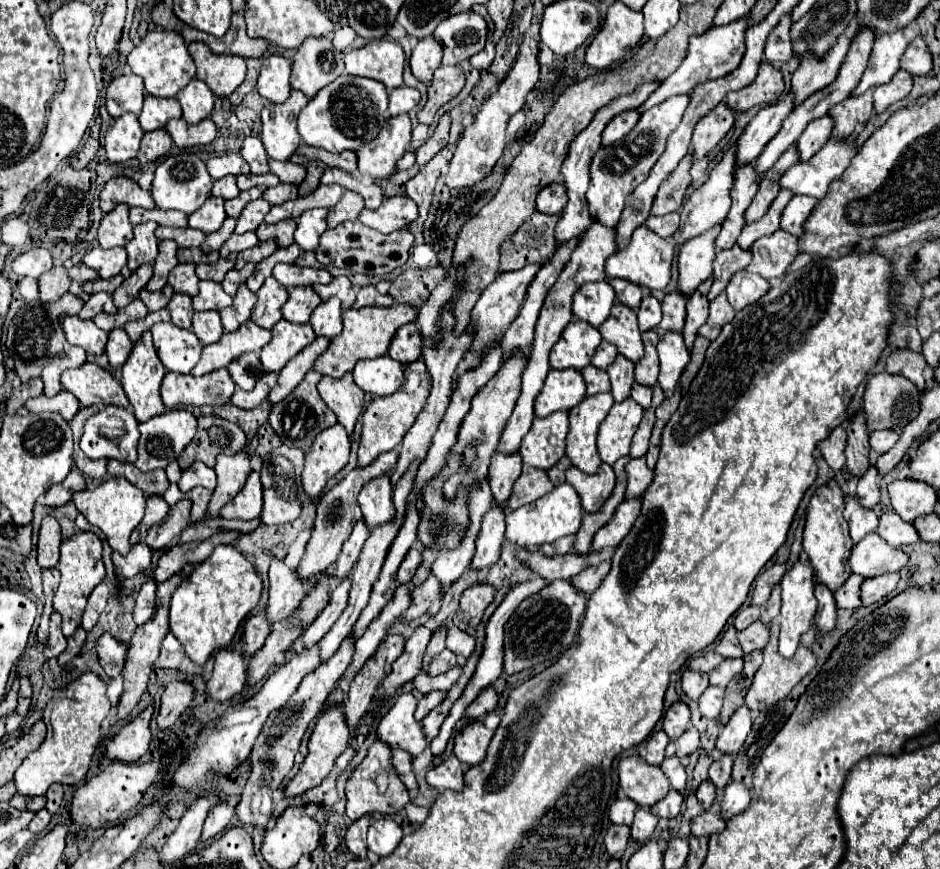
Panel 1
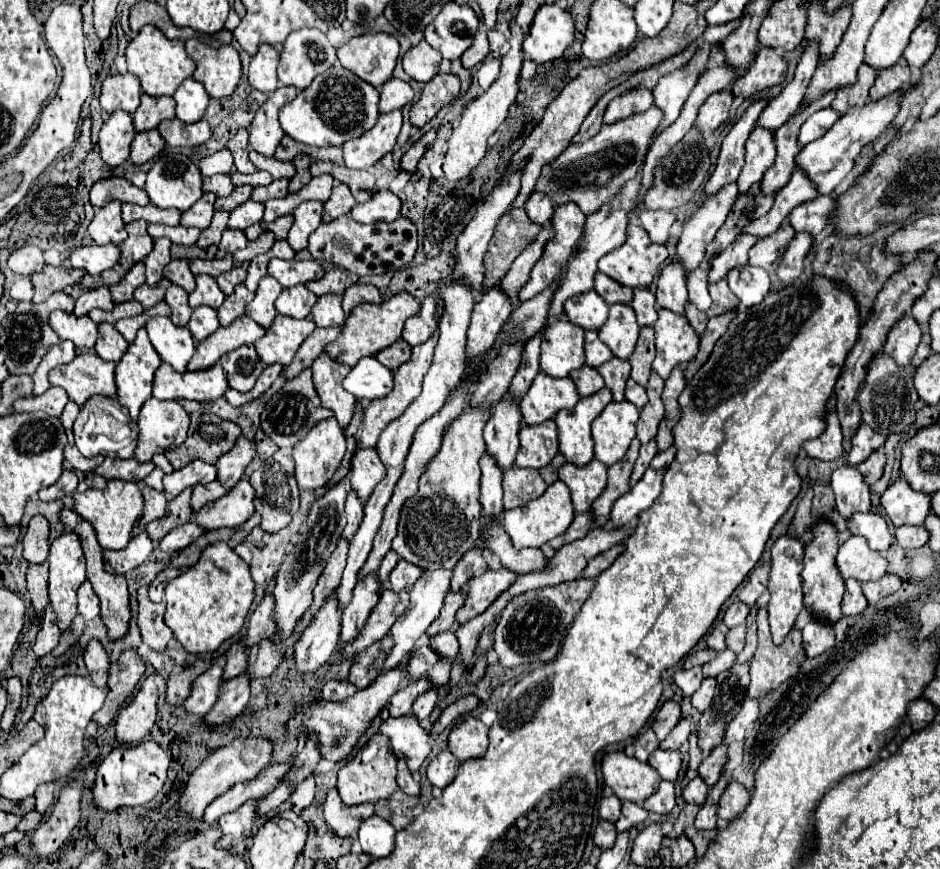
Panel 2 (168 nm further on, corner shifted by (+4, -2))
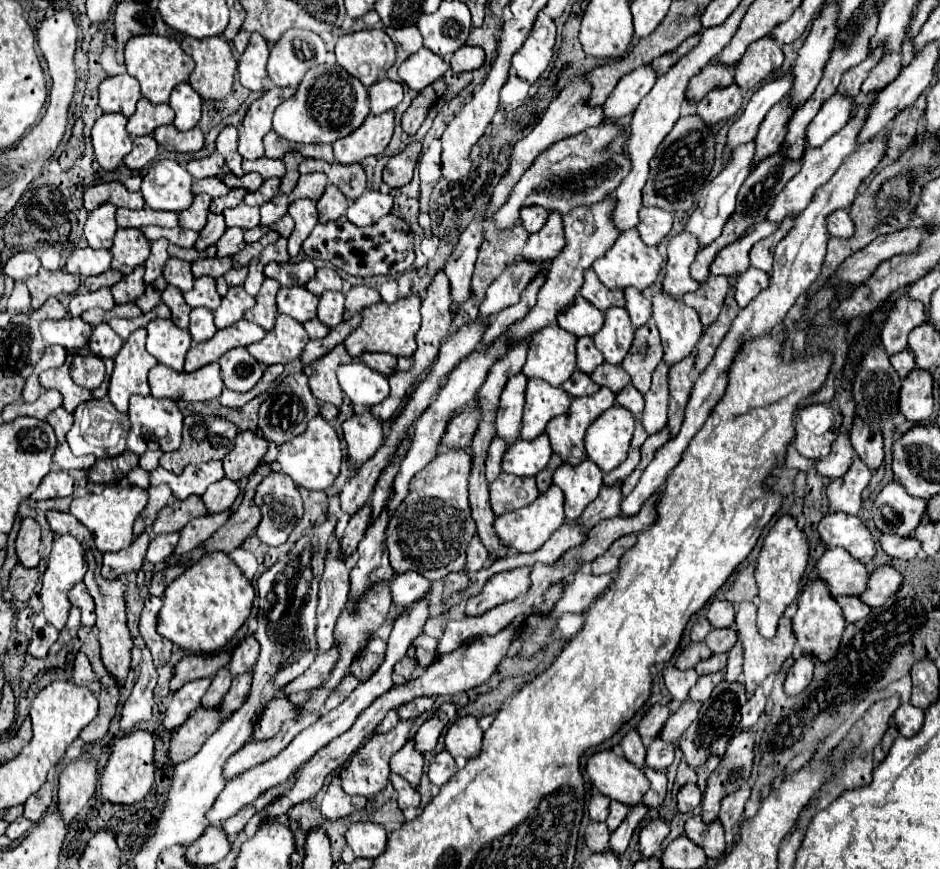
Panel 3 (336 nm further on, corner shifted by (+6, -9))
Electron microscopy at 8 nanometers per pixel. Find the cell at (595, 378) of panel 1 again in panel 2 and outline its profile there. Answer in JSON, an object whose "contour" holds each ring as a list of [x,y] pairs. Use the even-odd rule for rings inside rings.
{"contour":[[[587,365],[581,367],[581,369],[577,369],[569,377],[575,381],[577,391],[579,391],[581,397],[589,397],[589,395],[593,395],[593,393],[597,393],[599,389],[605,387],[603,377],[599,375],[599,371],[593,369],[593,367],[587,367]]]}

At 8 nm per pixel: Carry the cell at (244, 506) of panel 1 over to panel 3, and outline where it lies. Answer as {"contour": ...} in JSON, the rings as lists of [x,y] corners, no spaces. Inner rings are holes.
{"contour":[[[219,512],[219,514],[207,514],[201,518],[191,520],[183,530],[181,530],[181,538],[177,542],[175,548],[175,556],[191,552],[193,548],[197,548],[199,544],[203,544],[217,528],[221,528],[221,524],[225,524],[225,520],[229,520],[231,512]]]}

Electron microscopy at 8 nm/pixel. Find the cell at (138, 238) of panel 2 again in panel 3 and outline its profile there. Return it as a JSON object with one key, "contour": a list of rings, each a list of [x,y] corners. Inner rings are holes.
{"contour":[[[119,228],[111,246],[111,254],[113,254],[111,268],[123,274],[129,274],[133,272],[135,266],[147,260],[149,240],[137,228],[125,228],[125,230]]]}

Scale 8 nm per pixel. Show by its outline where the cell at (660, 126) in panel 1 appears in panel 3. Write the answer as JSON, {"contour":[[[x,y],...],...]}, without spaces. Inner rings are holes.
{"contour":[[[601,124],[589,130],[583,130],[581,134],[575,134],[571,138],[563,138],[549,146],[537,160],[533,160],[531,168],[521,176],[521,180],[513,186],[507,202],[495,212],[493,222],[499,230],[513,228],[519,220],[519,210],[523,206],[539,204],[545,210],[557,210],[561,214],[569,212],[569,208],[577,208],[579,204],[595,204],[597,200],[603,200],[607,194],[611,194],[617,184],[629,174],[629,158],[625,154],[621,156],[605,156],[601,148],[617,136],[617,132],[627,132],[627,128],[617,128],[611,124]]]}

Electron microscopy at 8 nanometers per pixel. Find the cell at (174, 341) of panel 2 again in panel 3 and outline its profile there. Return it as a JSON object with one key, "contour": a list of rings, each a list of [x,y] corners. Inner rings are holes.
{"contour":[[[155,318],[147,324],[147,350],[165,366],[181,372],[191,346],[189,330],[177,328],[171,320]]]}

